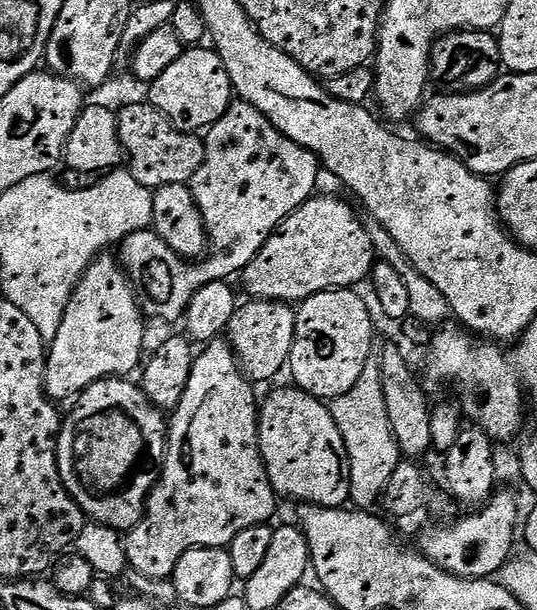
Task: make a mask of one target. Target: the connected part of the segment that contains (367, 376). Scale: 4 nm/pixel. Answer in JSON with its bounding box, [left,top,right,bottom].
[329,363,400,511]

